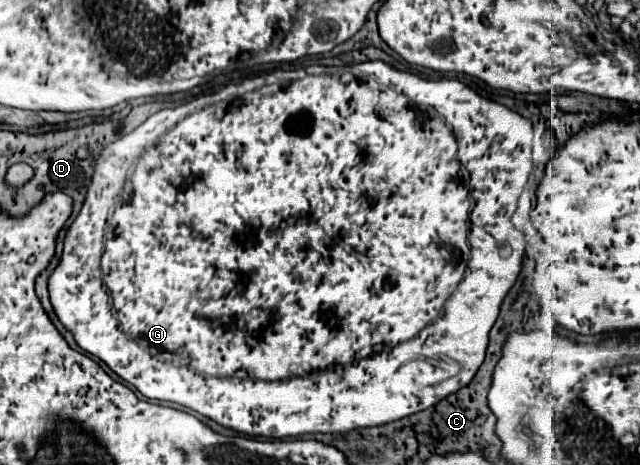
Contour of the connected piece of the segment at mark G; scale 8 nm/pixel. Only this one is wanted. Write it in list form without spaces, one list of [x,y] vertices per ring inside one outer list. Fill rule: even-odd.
[[[365,61],[341,67],[317,65],[297,71],[283,71],[283,83],[259,83],[259,87],[235,91],[231,99],[215,99],[215,95],[225,95],[227,91],[231,91],[231,85],[219,93],[203,95],[185,105],[153,113],[143,125],[109,143],[95,159],[95,175],[91,175],[85,203],[65,233],[59,265],[49,275],[47,285],[55,315],[65,329],[73,333],[77,345],[93,357],[99,357],[113,373],[139,389],[147,399],[177,403],[213,419],[227,429],[235,429],[251,437],[283,439],[305,433],[347,433],[361,427],[383,425],[411,413],[419,413],[465,387],[485,359],[489,329],[499,315],[503,297],[513,287],[521,269],[525,239],[523,233],[511,225],[511,215],[533,165],[531,121],[497,101],[477,95],[457,79],[427,81],[419,75],[397,71],[383,61]],[[387,345],[393,345],[393,355],[379,355]],[[415,357],[437,363],[441,361],[443,381],[423,385],[423,373],[413,373]]]

